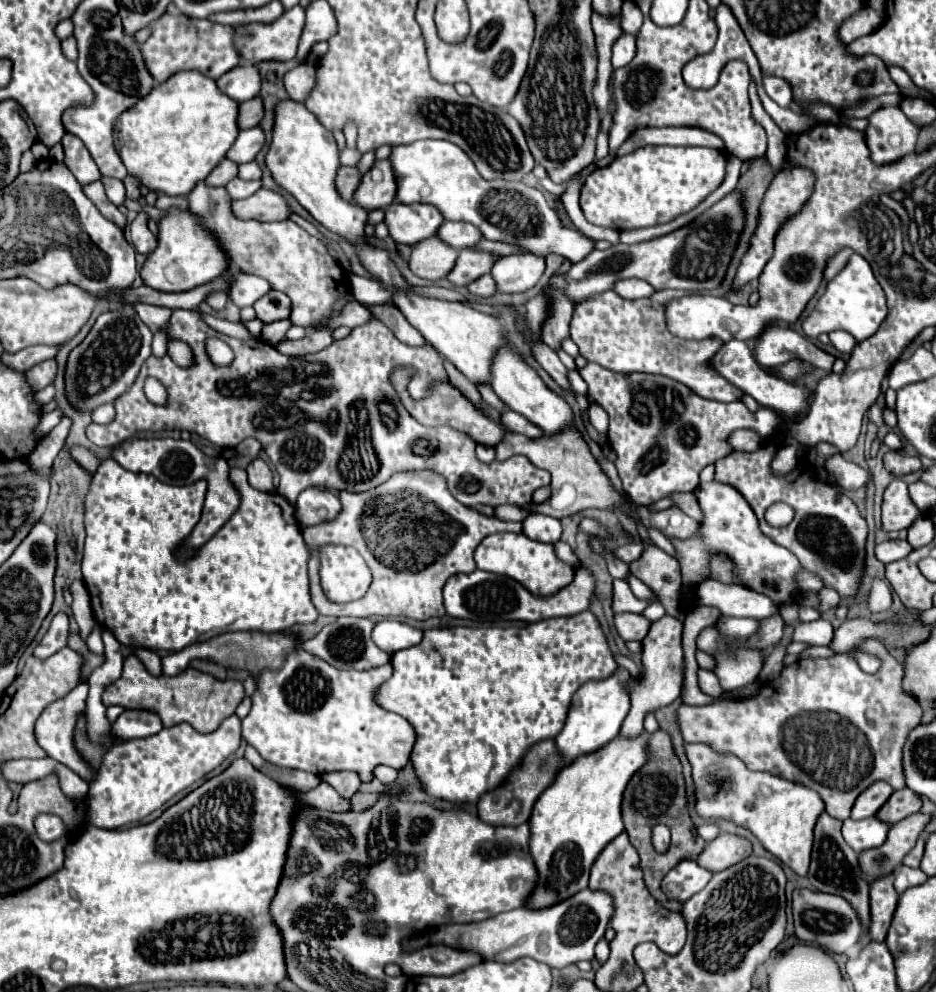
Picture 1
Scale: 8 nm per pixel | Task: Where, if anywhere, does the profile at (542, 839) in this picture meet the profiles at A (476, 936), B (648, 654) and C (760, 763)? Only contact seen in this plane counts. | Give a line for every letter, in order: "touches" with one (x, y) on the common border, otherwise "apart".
A: touches (555, 903)
B: touches (631, 738)
C: apart

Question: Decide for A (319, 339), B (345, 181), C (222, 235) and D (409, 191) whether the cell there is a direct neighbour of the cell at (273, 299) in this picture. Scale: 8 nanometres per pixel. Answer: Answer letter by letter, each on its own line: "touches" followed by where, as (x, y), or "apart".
A: apart
B: apart
C: touches (287, 296)
D: apart

